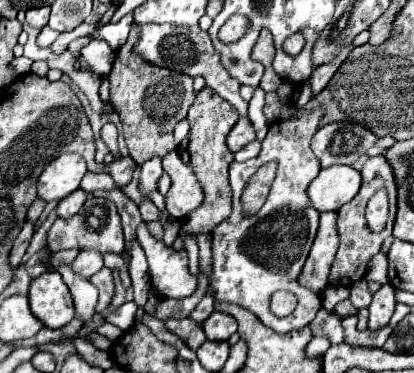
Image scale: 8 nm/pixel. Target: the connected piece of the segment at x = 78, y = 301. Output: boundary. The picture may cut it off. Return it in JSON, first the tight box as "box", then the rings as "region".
{"box":[40,252,98,322],"region":[[[48,252],[46,256],[42,256],[40,260],[46,262],[48,268],[54,268],[56,272],[62,274],[72,298],[74,298],[74,306],[76,306],[76,318],[82,318],[82,322],[90,320],[94,316],[94,306],[96,306],[96,300],[98,300],[98,290],[96,286],[92,286],[90,280],[82,278],[80,274],[76,274],[72,270],[72,264],[60,264],[60,266],[52,266],[50,264],[50,258],[52,258],[52,252]]]}

